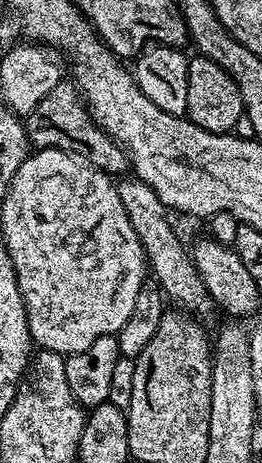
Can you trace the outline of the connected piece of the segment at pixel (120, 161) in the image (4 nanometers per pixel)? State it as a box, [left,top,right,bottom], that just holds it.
[26,82,129,178]

